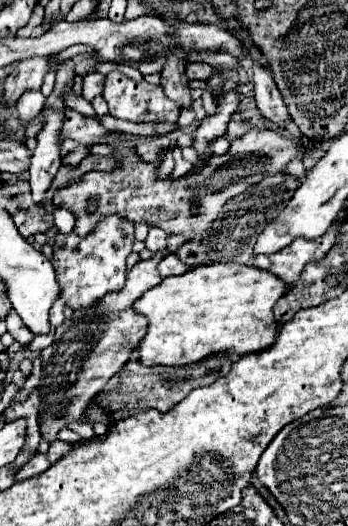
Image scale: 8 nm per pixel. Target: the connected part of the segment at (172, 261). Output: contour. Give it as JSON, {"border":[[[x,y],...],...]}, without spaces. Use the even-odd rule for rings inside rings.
{"border":[[[168,255],[162,259],[162,263],[158,263],[158,273],[162,277],[170,277],[170,275],[182,275],[188,269],[186,263],[178,261],[176,255]]]}

